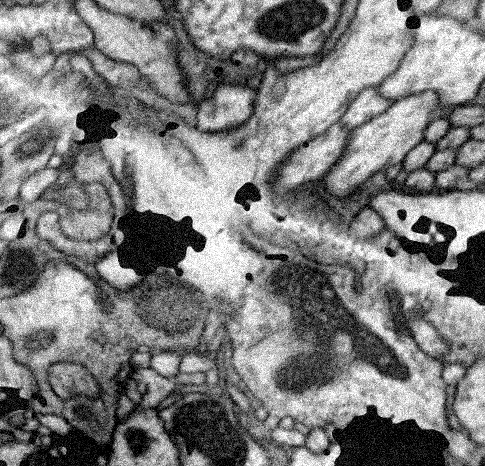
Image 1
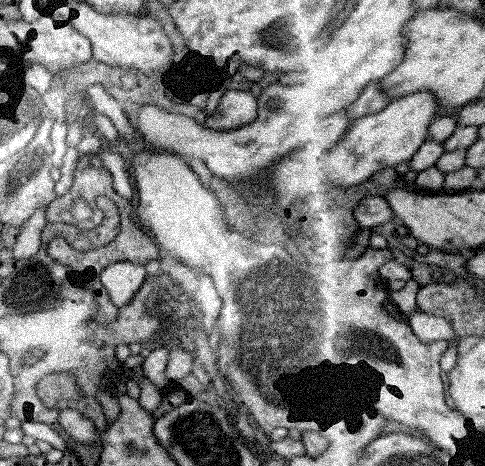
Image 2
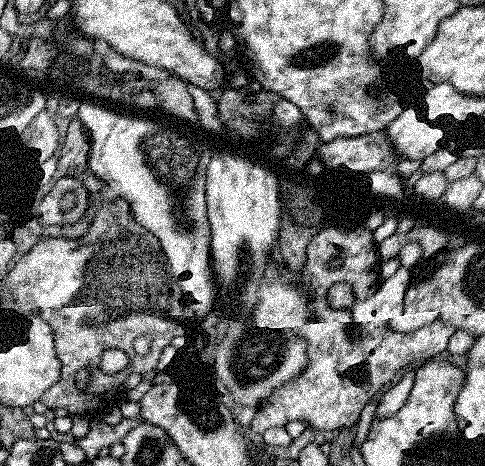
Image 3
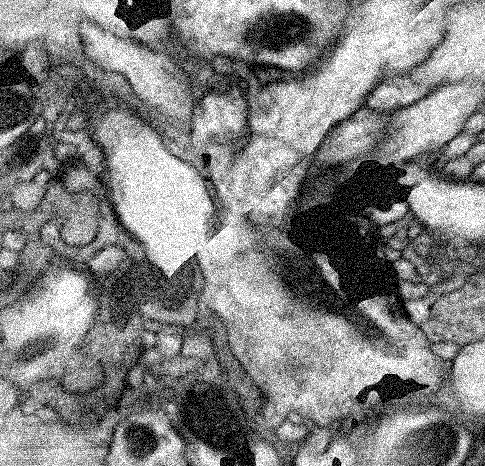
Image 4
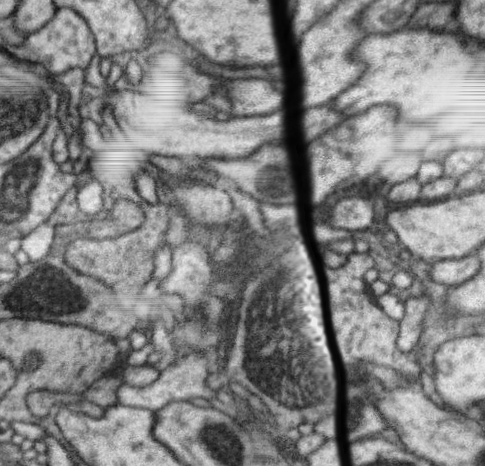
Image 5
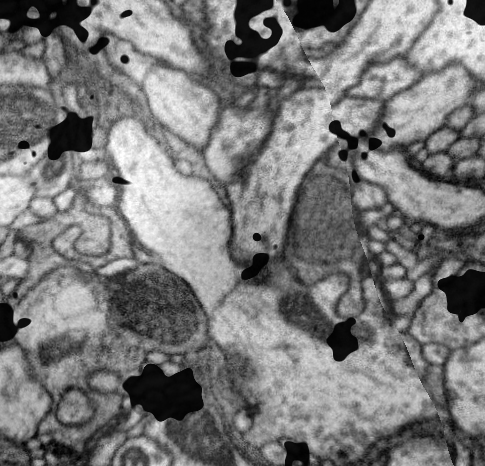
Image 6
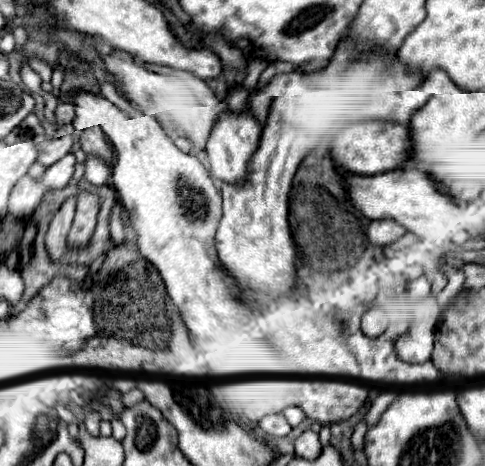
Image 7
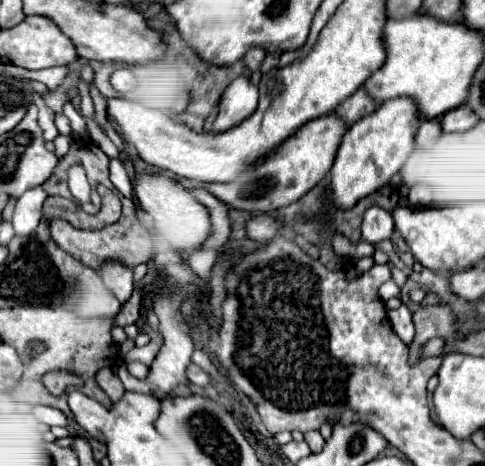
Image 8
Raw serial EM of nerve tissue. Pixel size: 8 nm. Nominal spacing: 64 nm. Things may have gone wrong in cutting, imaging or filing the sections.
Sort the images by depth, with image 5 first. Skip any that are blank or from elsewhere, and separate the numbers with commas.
5, 8, 2, 1, 4, 6, 7, 3

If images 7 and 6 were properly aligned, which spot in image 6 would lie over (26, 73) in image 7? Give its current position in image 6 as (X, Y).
(61, 81)

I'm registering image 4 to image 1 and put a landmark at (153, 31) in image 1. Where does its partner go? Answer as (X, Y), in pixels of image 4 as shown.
(140, 39)

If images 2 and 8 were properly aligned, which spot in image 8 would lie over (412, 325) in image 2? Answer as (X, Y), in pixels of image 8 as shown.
(405, 345)

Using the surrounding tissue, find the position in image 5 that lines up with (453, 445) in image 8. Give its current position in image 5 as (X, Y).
(455, 427)

